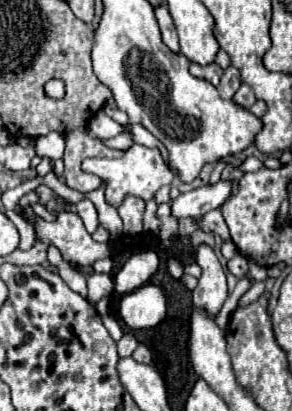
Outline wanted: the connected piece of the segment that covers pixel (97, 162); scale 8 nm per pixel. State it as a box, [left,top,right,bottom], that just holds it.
[81,144,175,208]

